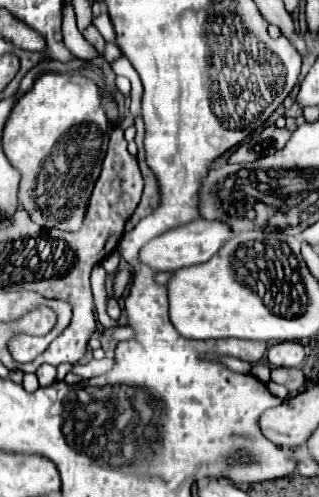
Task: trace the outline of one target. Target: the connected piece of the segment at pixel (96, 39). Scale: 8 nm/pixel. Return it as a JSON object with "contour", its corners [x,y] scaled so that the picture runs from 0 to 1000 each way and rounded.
{"contour":[[[276,50],[263,62],[257,62],[257,70],[320,107],[326,103],[326,74],[307,66],[307,58],[295,54],[295,50]]]}

